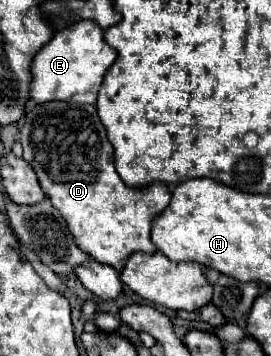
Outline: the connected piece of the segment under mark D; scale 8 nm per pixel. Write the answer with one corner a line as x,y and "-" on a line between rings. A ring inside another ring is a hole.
50,101
34,105
20,129
24,159
34,167
42,191
62,213
76,245
92,259
122,271
132,253
156,253
150,239
152,219
170,203
166,185
130,189
114,169
112,145
98,119
96,105

